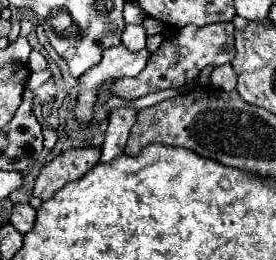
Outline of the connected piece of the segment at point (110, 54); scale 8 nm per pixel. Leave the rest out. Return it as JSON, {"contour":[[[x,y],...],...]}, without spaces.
{"contour":[[[124,44],[106,48],[102,54],[102,62],[78,78],[78,84],[80,84],[78,106],[76,106],[78,120],[90,122],[92,108],[98,94],[96,90],[102,82],[122,78],[122,76],[138,76],[138,72],[146,68],[148,58],[150,58],[150,52],[146,48],[138,52],[130,52]]]}

